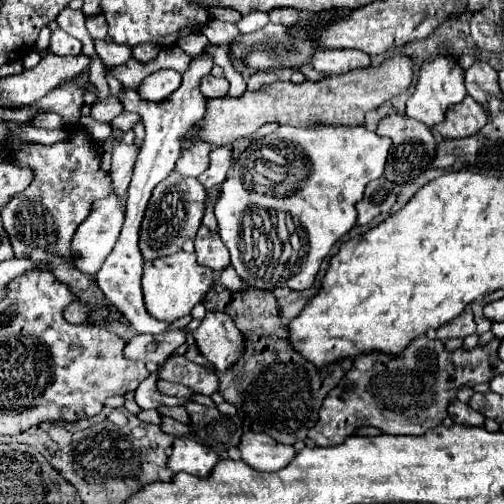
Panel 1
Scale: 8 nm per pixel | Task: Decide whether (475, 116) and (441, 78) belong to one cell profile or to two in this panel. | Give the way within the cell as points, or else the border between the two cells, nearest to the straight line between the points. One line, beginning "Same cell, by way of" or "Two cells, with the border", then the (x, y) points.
Two cells, with the border (432, 128), (435, 128), (435, 125), (445, 120), (445, 113), (451, 105), (461, 103), (468, 94)

